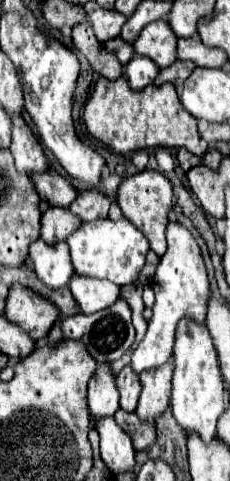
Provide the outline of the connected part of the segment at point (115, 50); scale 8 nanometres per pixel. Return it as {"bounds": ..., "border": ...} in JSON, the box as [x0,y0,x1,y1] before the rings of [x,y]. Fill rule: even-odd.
{"bounds":[104,38,132,66],"border":[[[112,38],[112,40],[108,40],[108,42],[104,42],[104,48],[108,50],[108,52],[112,52],[118,60],[120,60],[120,64],[124,66],[124,64],[128,64],[128,60],[132,58],[132,46],[130,44],[126,44],[124,40],[120,40],[120,38]]]}

